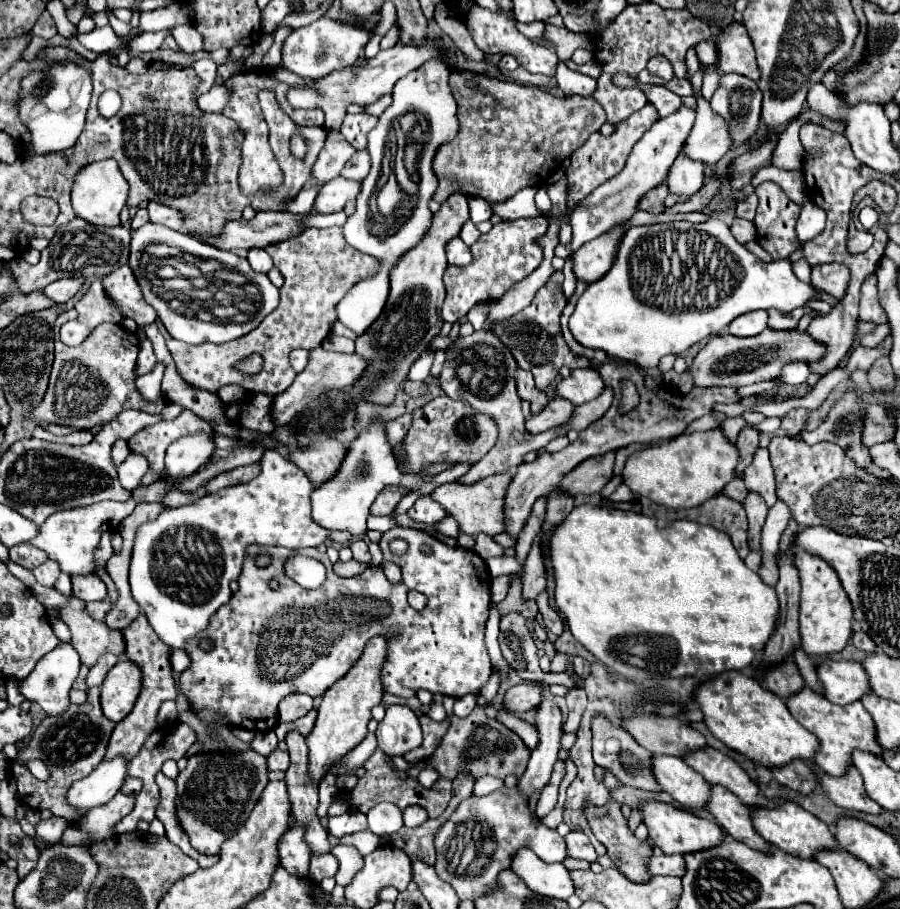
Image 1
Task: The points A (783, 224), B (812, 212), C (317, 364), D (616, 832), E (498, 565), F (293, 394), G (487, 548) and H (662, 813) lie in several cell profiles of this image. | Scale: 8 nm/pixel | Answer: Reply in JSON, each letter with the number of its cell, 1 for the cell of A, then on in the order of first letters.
{"A":1,"B":2,"C":3,"D":4,"E":5,"F":3,"G":6,"H":7}

